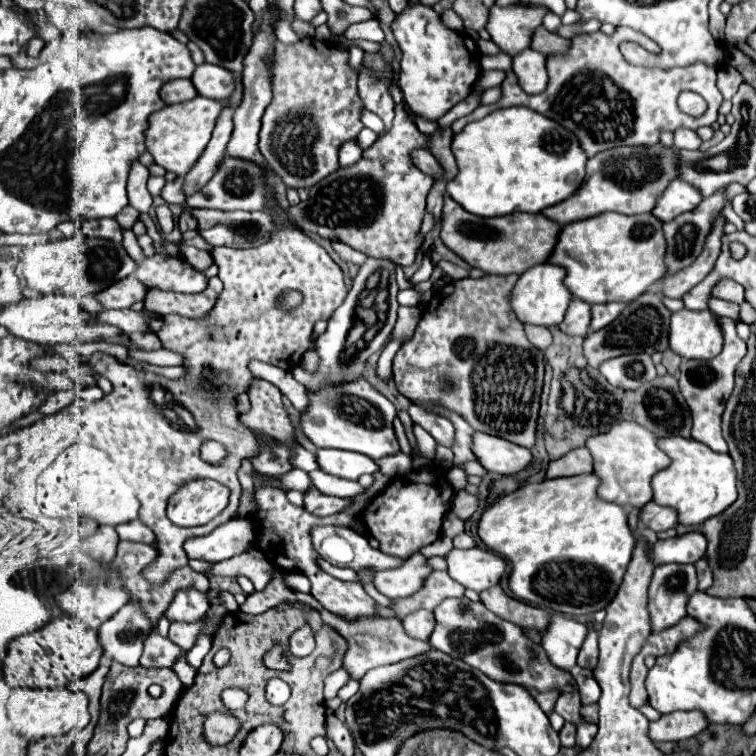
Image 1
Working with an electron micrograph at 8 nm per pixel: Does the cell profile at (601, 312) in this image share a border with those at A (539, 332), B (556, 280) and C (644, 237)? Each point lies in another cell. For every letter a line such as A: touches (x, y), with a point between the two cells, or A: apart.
A: apart
B: apart
C: touches (610, 302)

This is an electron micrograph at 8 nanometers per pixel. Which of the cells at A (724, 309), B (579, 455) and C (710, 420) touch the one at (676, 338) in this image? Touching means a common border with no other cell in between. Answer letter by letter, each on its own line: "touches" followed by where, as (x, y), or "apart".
A: touches (713, 312)
B: apart
C: touches (719, 352)

